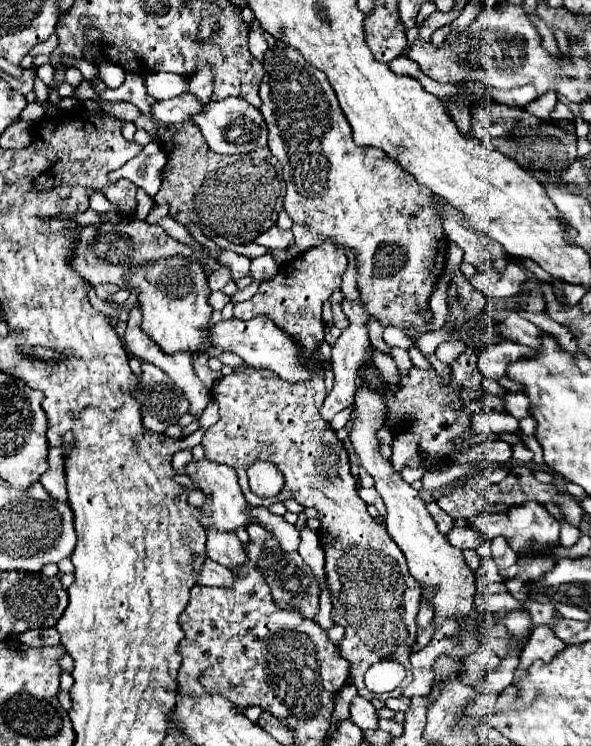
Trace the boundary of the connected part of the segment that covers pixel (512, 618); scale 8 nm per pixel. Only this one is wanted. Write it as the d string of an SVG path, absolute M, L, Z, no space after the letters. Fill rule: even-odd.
M515 610L515 612L507 614L503 618L503 624L517 638L523 638L525 640L529 636L529 624L531 624L531 620L529 620L529 614L525 610Z

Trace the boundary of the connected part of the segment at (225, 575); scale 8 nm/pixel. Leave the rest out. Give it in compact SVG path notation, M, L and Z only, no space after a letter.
M205 560L203 562L203 568L201 568L201 576L197 580L197 584L203 584L203 586L231 586L235 582L235 574L227 568L223 568L221 564L213 562L213 560Z

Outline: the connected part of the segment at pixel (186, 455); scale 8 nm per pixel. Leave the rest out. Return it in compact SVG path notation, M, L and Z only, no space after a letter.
M191 450L177 452L177 454L173 456L173 468L175 468L175 472L177 472L177 474L185 474L185 466L187 466L189 462L193 462Z

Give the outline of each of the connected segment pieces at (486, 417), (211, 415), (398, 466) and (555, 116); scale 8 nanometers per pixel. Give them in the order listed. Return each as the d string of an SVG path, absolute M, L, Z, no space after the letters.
M495 410L479 412L473 416L473 426L475 432L487 434L487 432L507 432L507 434L517 434L519 432L519 420L513 418L511 414L499 414Z
M212 400L201 414L201 417L199 419L200 428L212 426L213 424L218 422L219 418L220 416L218 404L215 400Z
M401 432L393 442L393 454L389 462L395 472L401 472L415 454L417 454L417 436L411 432Z
M557 102L557 106L555 106L555 110L551 112L549 120L550 121L571 120L571 122L573 122L573 114L571 114L571 110L569 110L569 108L565 106L565 104Z

